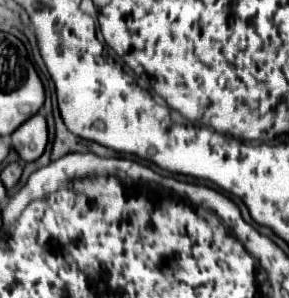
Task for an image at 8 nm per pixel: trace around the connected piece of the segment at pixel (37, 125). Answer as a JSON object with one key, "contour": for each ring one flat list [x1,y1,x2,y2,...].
{"contour":[[41,114,31,116,11,134,11,144,23,162,37,160,47,146,47,124]]}

